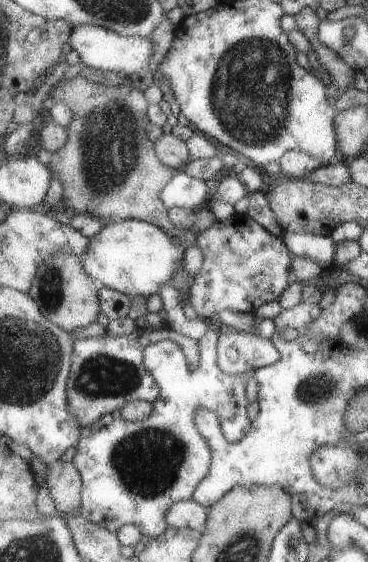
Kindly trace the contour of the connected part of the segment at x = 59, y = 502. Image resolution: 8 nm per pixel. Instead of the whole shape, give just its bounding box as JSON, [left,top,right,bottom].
[45,460,83,515]

